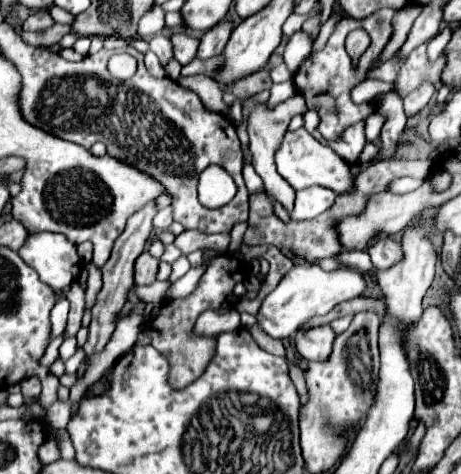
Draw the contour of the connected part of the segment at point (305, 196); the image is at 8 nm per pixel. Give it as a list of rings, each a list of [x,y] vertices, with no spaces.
[[[310,186],[296,194],[294,210],[290,212],[292,220],[312,220],[318,214],[326,212],[330,206],[334,206],[336,194],[332,190],[326,190],[322,186]]]

